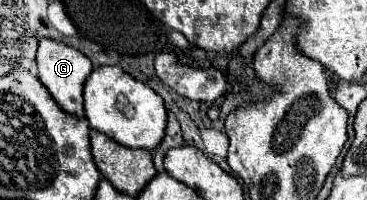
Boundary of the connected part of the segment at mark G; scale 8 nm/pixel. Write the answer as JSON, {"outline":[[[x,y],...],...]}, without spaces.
{"outline":[[[42,39],[36,61],[38,61],[38,79],[50,91],[50,95],[60,105],[60,109],[74,117],[86,117],[86,113],[82,109],[82,85],[86,83],[86,77],[90,77],[88,73],[94,71],[90,59],[74,47],[68,47],[64,43],[58,43],[52,39]]]}

